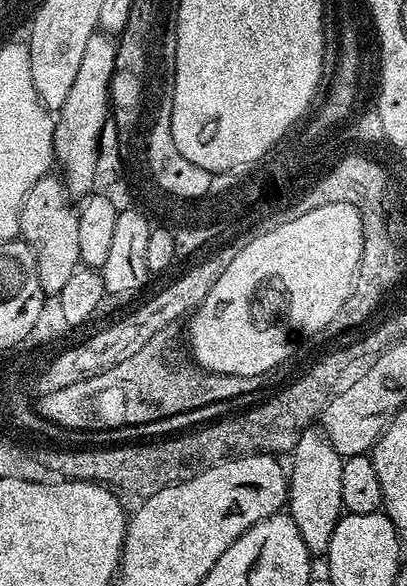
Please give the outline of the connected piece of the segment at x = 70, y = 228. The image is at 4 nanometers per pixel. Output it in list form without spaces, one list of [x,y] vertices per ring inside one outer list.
[[[57,173],[45,174],[24,196],[24,204],[18,217],[18,233],[21,241],[34,249],[36,268],[40,276],[42,291],[47,296],[57,296],[64,288],[65,282],[72,277],[72,272],[80,268],[80,234],[78,232],[78,210],[66,184]]]

